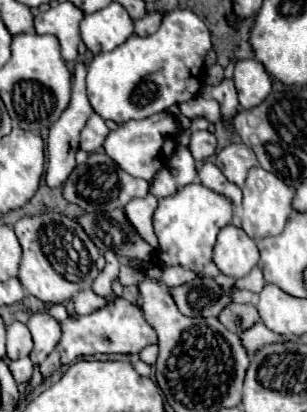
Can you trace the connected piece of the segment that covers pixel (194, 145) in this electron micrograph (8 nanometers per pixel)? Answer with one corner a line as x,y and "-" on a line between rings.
196,130
190,138
190,152
196,160
206,160
216,152
216,138
208,130

